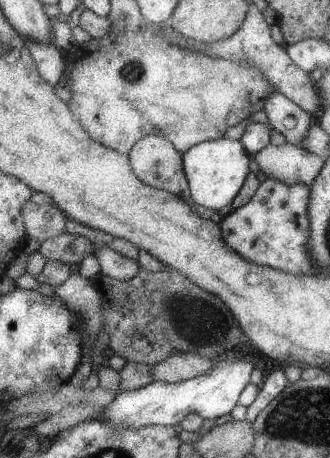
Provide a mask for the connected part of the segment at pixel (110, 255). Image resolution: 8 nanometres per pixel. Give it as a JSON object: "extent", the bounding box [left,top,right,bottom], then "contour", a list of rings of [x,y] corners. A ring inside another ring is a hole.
{"extent":[94,245,140,281],"contour":[[[108,245],[94,250],[100,264],[100,274],[109,276],[119,281],[132,280],[140,272],[137,260],[126,258]]]}

